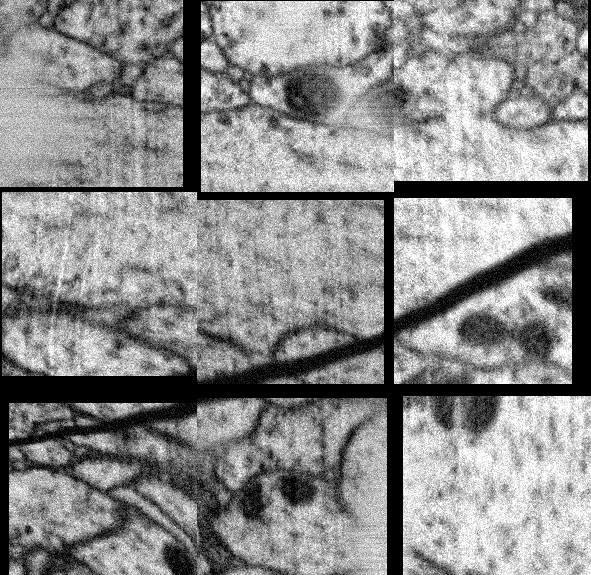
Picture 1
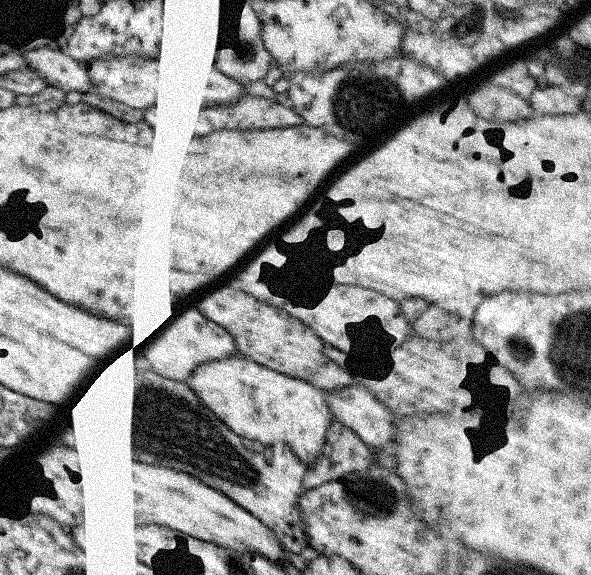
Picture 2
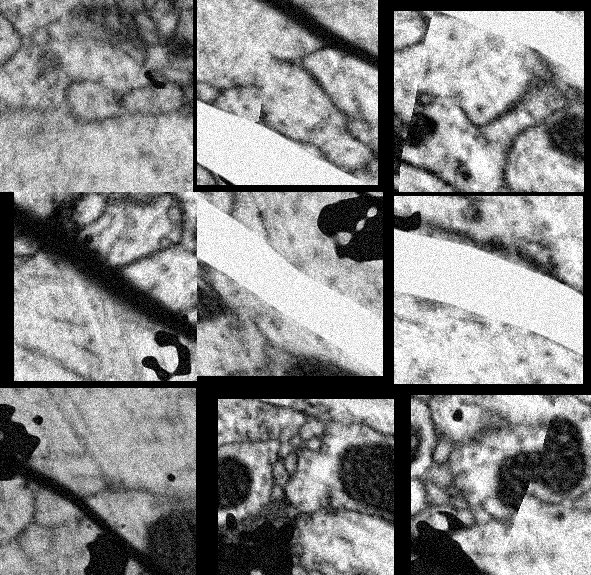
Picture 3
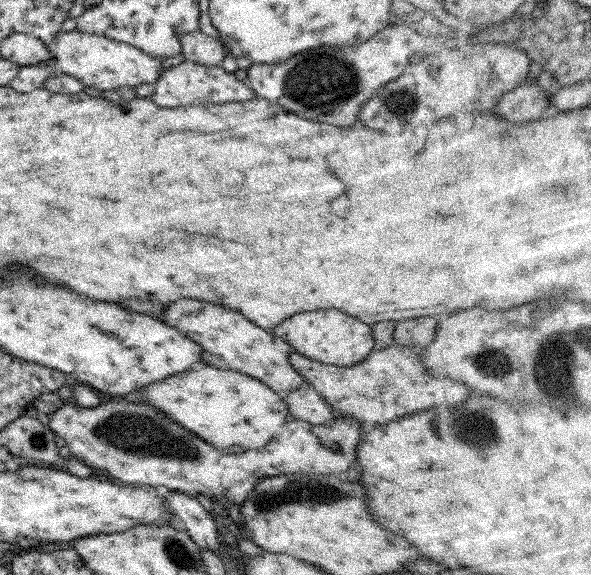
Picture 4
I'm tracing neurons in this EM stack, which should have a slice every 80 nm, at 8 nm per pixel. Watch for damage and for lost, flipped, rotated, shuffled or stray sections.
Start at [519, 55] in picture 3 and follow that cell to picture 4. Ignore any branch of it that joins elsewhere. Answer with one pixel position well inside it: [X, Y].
[232, 412]

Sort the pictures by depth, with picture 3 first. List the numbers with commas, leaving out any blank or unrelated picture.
3, 2, 4, 1

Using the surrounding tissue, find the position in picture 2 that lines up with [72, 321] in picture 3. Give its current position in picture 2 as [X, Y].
[23, 183]

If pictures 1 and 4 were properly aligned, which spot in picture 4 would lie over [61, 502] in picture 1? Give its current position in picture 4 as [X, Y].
[48, 498]

